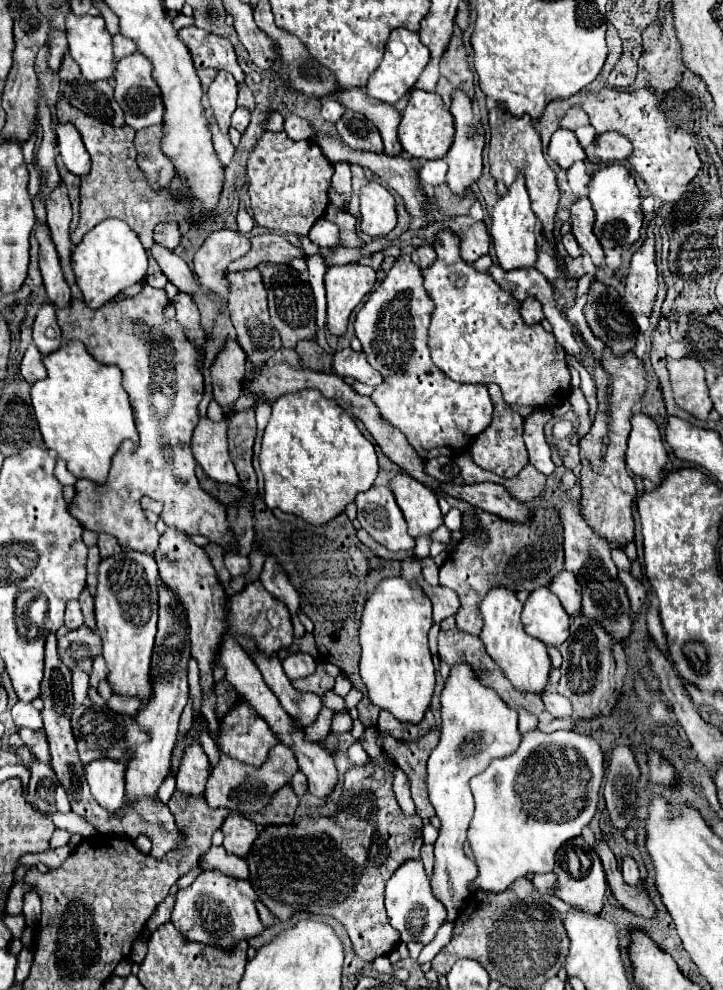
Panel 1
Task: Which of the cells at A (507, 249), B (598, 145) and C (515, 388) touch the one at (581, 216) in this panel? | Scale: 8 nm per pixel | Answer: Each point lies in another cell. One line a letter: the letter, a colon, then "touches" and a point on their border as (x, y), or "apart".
A: apart
B: apart
C: apart

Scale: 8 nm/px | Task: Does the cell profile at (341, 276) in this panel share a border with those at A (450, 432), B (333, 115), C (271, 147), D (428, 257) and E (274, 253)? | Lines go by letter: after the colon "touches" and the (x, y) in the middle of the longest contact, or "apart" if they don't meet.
A: touches (373, 288)
B: apart
C: apart
D: apart
E: apart

